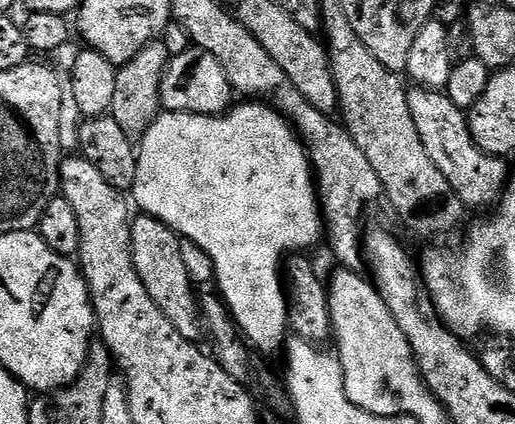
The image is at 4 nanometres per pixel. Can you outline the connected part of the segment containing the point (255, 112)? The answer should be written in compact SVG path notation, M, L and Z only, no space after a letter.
M239 102L221 116L194 116L188 112L163 112L149 126L147 133L141 137L137 144L139 161L137 162L137 178L133 189L133 204L140 213L152 216L175 231L176 236L184 241L192 240L205 255L211 259L215 267L215 284L218 295L227 306L235 327L239 329L244 341L249 342L252 349L260 353L275 352L284 347L289 336L287 322L287 297L285 284L281 279L281 265L292 254L303 254L315 243L320 243L324 235L323 217L319 206L317 185L311 170L311 162L307 158L307 150L303 146L294 128L288 124L274 107L263 102Z

